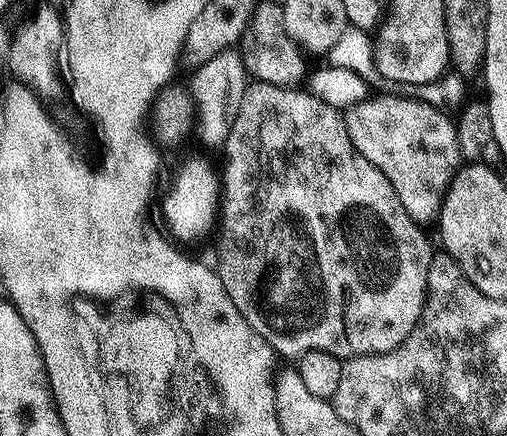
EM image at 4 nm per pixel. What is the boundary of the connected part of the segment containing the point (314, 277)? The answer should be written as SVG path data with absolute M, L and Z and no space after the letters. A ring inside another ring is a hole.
M250 82L246 86L237 115L229 125L229 135L223 144L225 172L219 175L219 218L215 223L217 235L217 263L215 270L220 275L225 292L231 297L235 309L247 321L247 325L259 337L263 337L278 356L300 357L308 351L331 353L342 361L357 355L378 355L395 349L415 329L425 304L425 290L429 267L433 264L434 248L429 248L429 239L424 235L422 224L417 223L399 201L391 181L367 157L355 149L347 133L345 116L338 108L323 105L307 89L280 87L270 83Z

